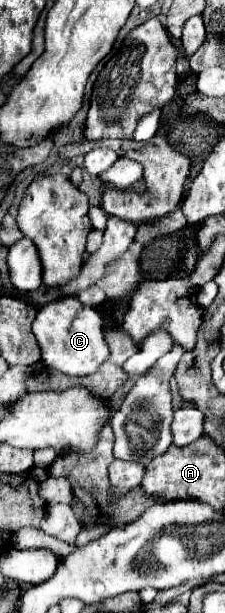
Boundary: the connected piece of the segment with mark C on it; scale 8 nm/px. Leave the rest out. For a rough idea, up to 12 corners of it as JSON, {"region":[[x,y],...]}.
{"region":[[76,296],[32,322],[44,364],[68,376],[110,354],[100,314]]}

